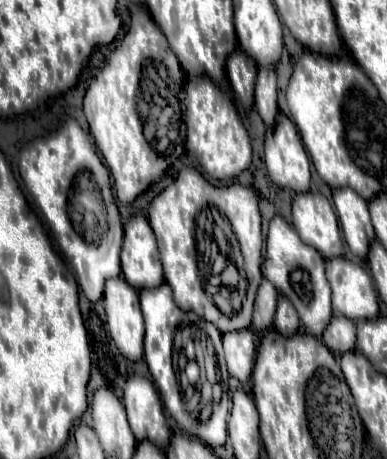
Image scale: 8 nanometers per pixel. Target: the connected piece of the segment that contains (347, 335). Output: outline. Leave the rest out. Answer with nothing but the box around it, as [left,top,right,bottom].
[322,314,356,354]

